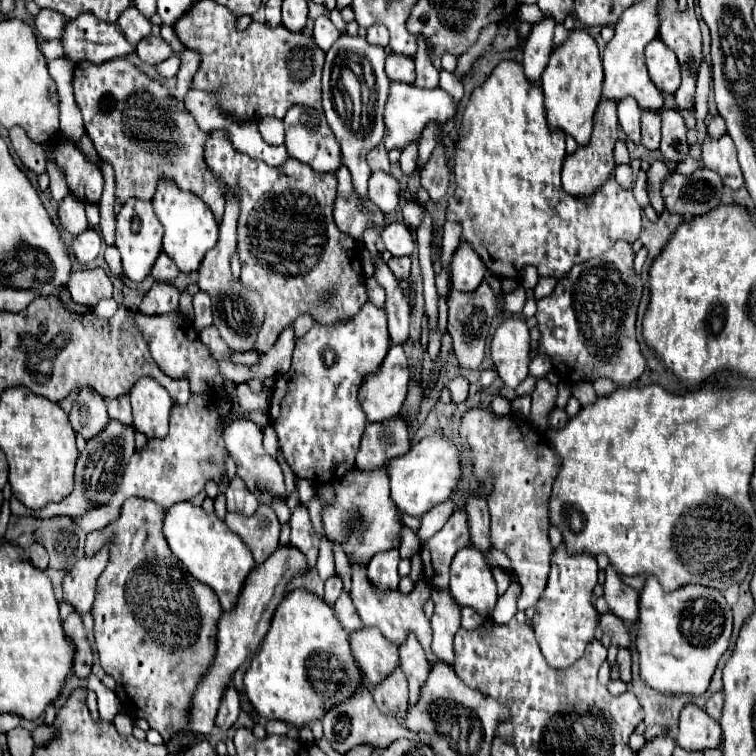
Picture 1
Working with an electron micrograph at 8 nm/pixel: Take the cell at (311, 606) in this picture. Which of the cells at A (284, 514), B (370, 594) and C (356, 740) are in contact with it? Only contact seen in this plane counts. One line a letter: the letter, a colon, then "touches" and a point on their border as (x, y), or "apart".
A: apart
B: apart
C: touches (343, 701)

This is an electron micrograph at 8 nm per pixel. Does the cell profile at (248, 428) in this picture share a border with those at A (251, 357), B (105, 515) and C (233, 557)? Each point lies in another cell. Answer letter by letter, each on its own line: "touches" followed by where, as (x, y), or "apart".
A: apart
B: touches (224, 442)
C: apart

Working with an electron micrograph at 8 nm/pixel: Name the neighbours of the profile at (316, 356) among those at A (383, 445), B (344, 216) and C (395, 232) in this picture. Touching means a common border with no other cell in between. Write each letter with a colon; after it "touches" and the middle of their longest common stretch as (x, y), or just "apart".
A: touches (359, 444)
B: apart
C: apart

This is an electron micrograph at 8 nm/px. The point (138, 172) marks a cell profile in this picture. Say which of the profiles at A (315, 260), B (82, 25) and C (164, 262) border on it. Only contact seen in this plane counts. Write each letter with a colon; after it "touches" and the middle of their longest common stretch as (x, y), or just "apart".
A: touches (210, 169)
B: touches (101, 62)
C: apart

